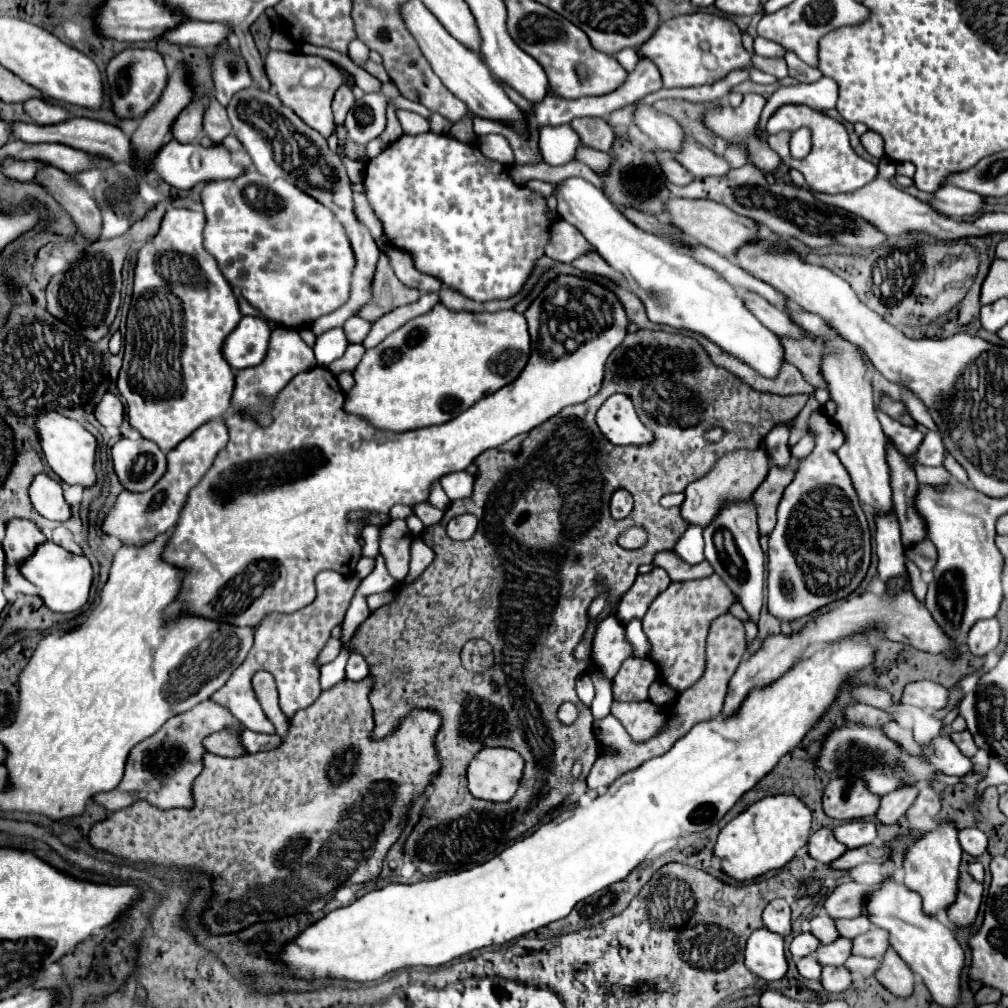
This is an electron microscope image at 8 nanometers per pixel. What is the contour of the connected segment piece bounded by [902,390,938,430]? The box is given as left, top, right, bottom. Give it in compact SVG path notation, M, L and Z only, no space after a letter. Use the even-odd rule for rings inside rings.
M904 390L902 402L904 402L904 406L908 408L910 416L912 416L918 424L924 424L928 430L938 430L936 424L934 424L934 420L932 420L932 416L930 416L930 412L928 412L928 408L924 408L924 404L920 404L920 402L916 400L916 394L912 394L910 390Z

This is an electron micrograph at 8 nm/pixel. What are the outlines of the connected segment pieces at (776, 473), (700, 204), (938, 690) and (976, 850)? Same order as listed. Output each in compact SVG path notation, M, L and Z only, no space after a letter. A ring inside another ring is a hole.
M772 466L766 480L752 494L752 500L758 506L758 526L760 534L770 534L776 526L776 508L782 500L782 492L792 482L794 470Z
M674 198L668 200L666 212L670 214L670 224L684 232L692 242L698 242L722 256L732 256L742 244L756 240L758 224L750 218L738 216L724 204L716 204L712 200L688 200L688 198Z
M928 680L914 682L904 688L902 702L924 708L924 710L928 710L928 708L942 710L948 704L948 690L936 682L928 682Z
M964 828L958 832L958 840L964 852L978 858L988 848L988 836L978 828Z

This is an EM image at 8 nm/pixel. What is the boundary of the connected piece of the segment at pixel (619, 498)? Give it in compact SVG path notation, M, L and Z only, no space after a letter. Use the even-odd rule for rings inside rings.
M624 489L617 490L610 500L610 513L615 520L625 517L625 503L629 503L630 493Z

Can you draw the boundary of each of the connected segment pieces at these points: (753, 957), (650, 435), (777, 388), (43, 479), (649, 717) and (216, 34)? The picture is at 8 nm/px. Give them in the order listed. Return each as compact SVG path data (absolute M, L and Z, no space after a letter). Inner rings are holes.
M758 928L752 932L746 944L746 968L766 980L780 980L788 972L788 962L784 956L784 938L770 932L768 928Z
M614 394L606 400L596 413L596 423L602 434L618 446L644 446L654 440L654 432L642 424L632 401L624 394Z
M694 336L694 338L700 344L704 344L704 348L708 350L708 354L716 366L730 370L732 374L742 378L746 384L750 384L754 390L772 392L772 394L780 394L780 396L814 392L814 388L800 376L800 370L788 362L784 364L784 368L780 368L780 376L776 376L776 380L768 380L768 378L762 378L758 372L752 372L752 368L748 368L748 364L744 364L742 360L728 356L728 352L720 352L720 348L716 348L716 344L712 344L708 338L704 338L704 336Z
M36 474L28 494L34 510L40 516L54 522L66 522L70 518L70 506L62 496L62 488L48 474Z
M612 702L610 714L616 716L628 730L634 742L646 742L666 728L667 715L664 708L646 702Z
M186 20L172 32L166 32L162 38L180 46L216 46L232 34L230 24L224 22L200 22Z

